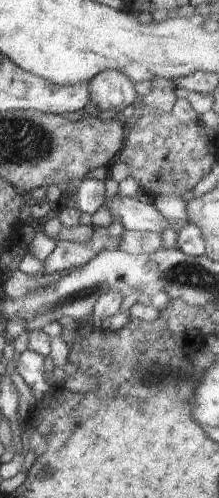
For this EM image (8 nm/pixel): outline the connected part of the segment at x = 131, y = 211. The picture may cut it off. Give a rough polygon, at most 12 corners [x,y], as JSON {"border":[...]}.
{"border":[[120,194],[106,208],[126,231],[161,234],[172,226],[152,204]]}

